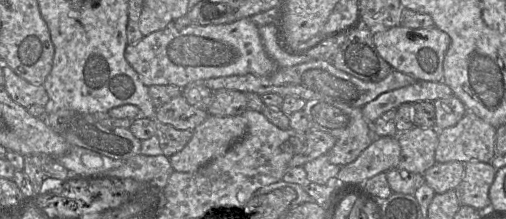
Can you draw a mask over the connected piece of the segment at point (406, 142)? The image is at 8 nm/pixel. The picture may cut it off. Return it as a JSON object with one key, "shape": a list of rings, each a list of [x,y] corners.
{"shape":[[[414,126],[409,131],[399,133],[401,147],[399,169],[424,174],[435,163],[438,145],[438,130]]]}

